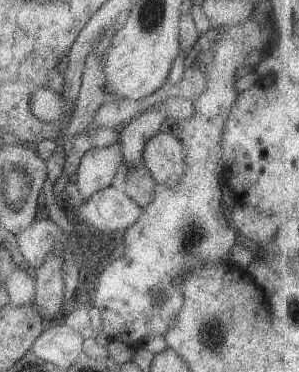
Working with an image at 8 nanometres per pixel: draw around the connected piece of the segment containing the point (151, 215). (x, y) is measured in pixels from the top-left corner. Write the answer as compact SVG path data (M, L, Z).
M255 18L234 27L222 27L222 33L212 43L212 61L206 65L205 83L200 91L192 90L188 97L194 107L192 117L166 124L165 129L173 133L182 147L186 171L174 187L156 184L154 199L141 207L140 217L124 230L123 255L109 261L95 280L90 305L100 312L101 331L109 342L120 341L135 349L146 337L164 336L172 327L174 313L183 305L178 287L182 272L198 267L202 261L228 261L230 248L236 243L236 230L223 209L218 183L226 148L221 138L237 96L234 69L256 58L258 53L252 53L252 49L266 49L268 43L266 24L256 23Z

